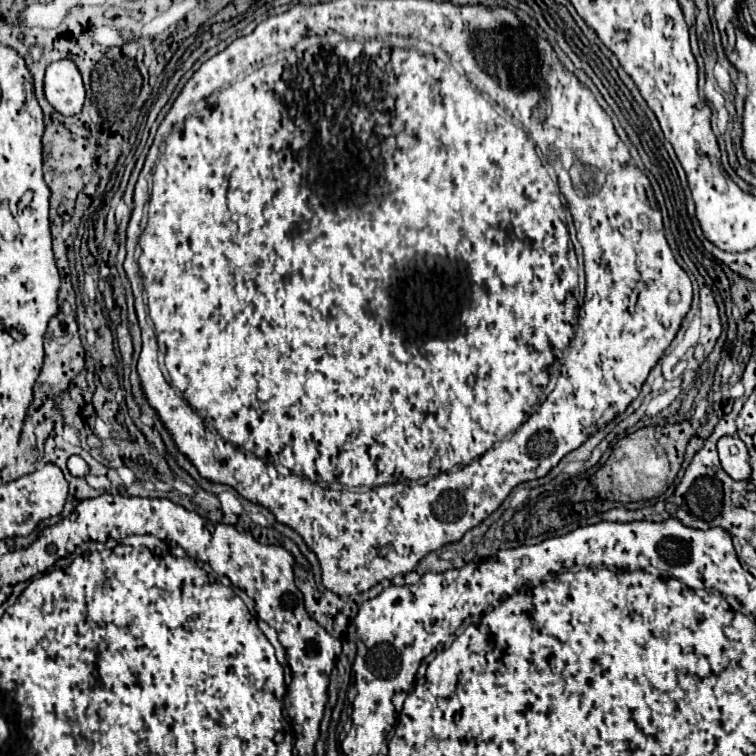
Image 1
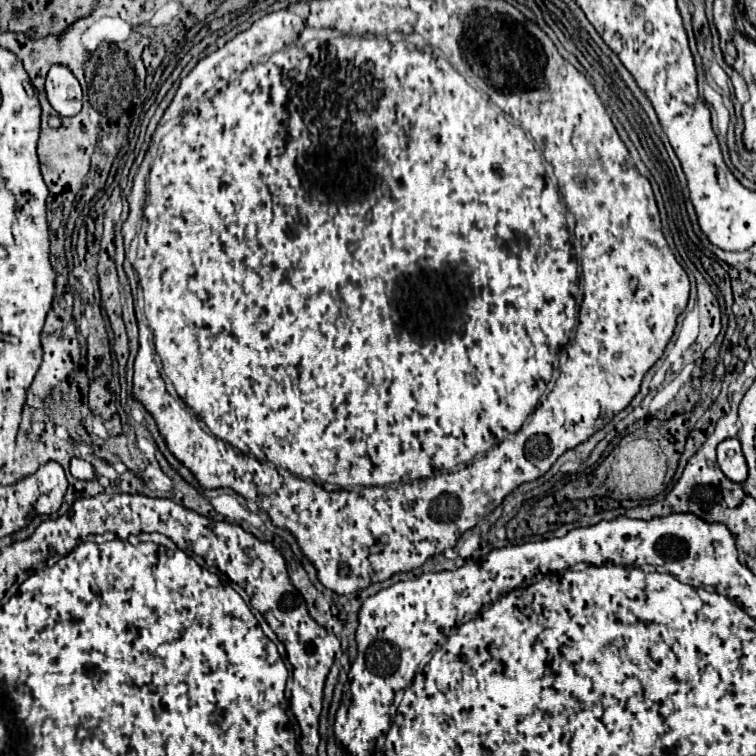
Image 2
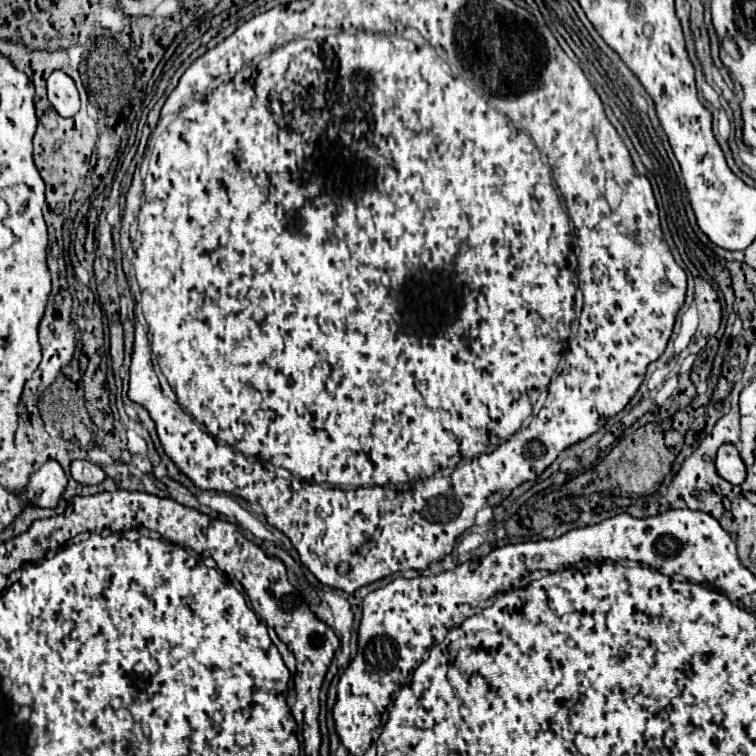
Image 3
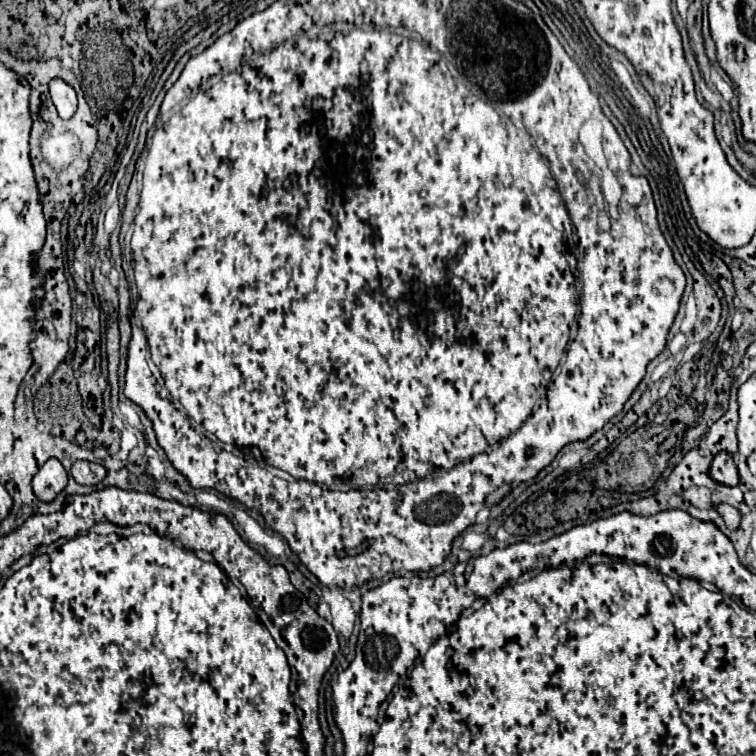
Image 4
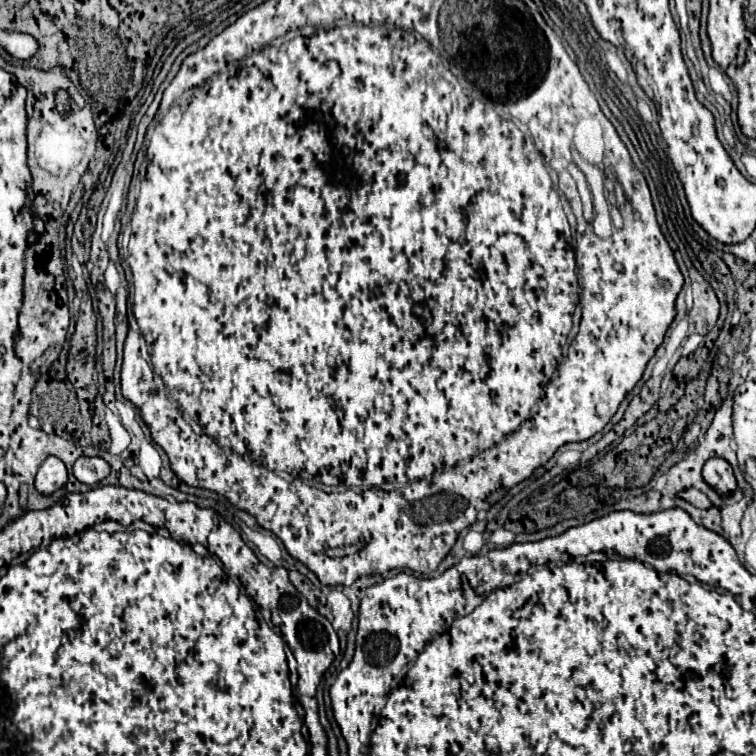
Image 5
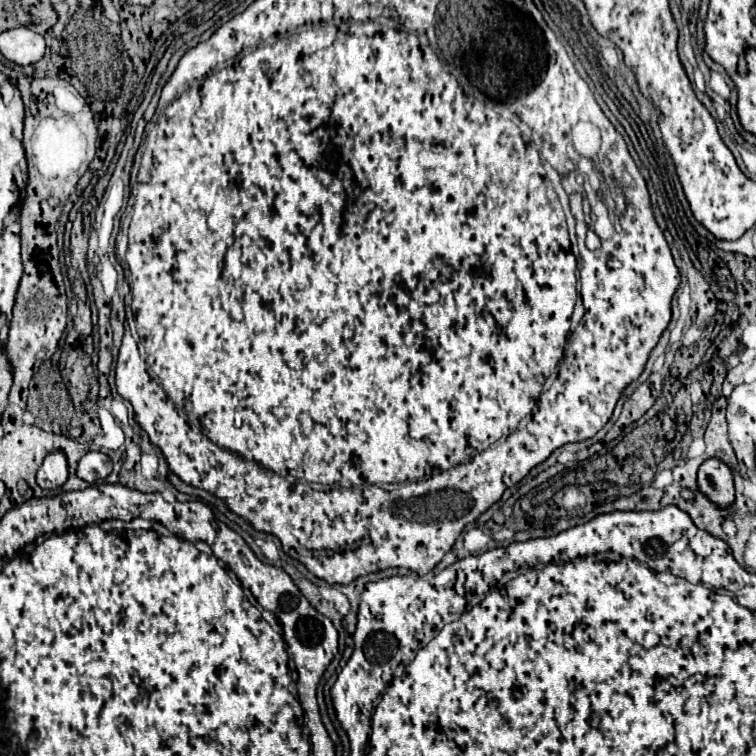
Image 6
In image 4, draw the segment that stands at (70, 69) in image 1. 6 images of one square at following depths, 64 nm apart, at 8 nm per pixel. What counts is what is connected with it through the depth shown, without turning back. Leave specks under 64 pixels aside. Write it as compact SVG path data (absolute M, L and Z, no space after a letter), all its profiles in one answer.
M52 78L52 82L48 86L50 86L52 102L54 102L60 118L64 118L64 120L72 118L76 108L78 108L78 100L76 100L74 88L68 82L64 82L62 78Z

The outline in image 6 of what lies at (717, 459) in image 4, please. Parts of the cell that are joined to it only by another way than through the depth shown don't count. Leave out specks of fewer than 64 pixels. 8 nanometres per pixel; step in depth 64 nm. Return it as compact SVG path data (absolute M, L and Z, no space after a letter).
M708 458L702 462L698 470L698 484L702 494L706 494L720 508L728 508L734 502L734 476L722 460Z

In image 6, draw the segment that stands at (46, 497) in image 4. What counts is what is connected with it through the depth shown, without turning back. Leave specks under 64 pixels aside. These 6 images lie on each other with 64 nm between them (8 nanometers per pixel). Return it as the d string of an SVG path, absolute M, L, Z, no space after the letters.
M62 452L48 454L44 458L44 464L38 470L38 486L42 490L54 490L54 488L60 488L66 480L68 480L66 456Z

